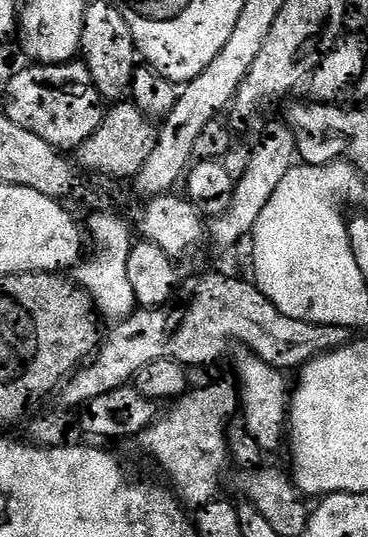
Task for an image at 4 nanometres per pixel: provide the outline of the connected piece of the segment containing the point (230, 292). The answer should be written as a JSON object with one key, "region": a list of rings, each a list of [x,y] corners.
{"region":[[[197,275],[186,283],[184,280],[175,298],[164,307],[138,309],[126,319],[114,322],[110,326],[113,328],[110,331],[108,328],[102,338],[92,362],[74,371],[60,388],[60,406],[84,408],[95,397],[132,384],[139,369],[151,365],[151,361],[170,359],[179,361],[187,369],[212,368],[212,363],[219,362],[232,343],[238,343],[248,354],[258,355],[267,365],[293,373],[317,355],[346,347],[351,342],[350,328],[295,321],[295,317],[279,313],[256,282],[248,282],[229,275]]]}

